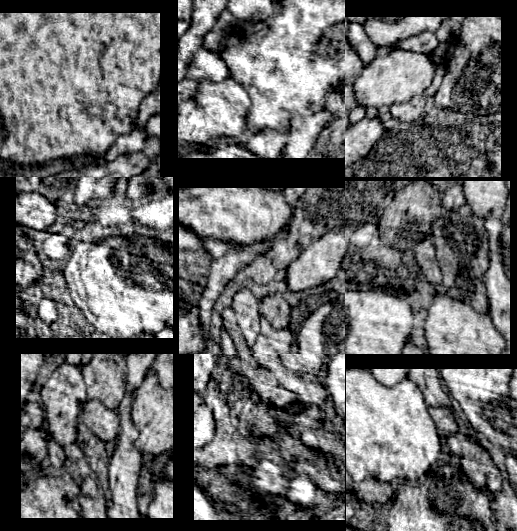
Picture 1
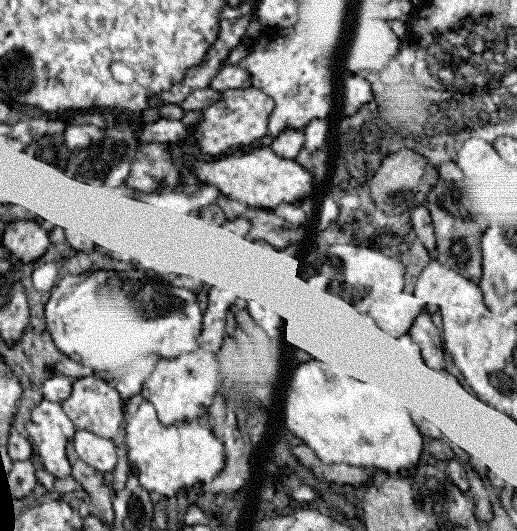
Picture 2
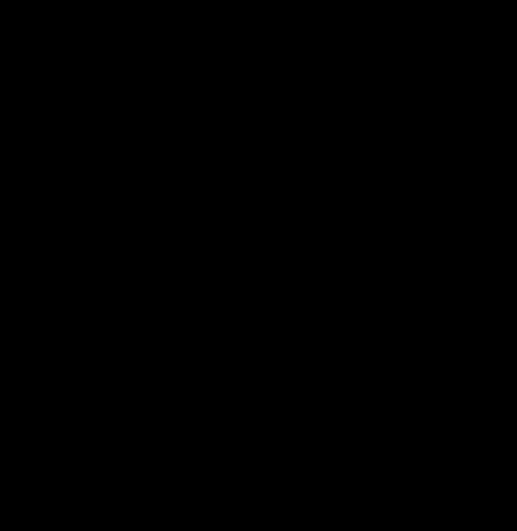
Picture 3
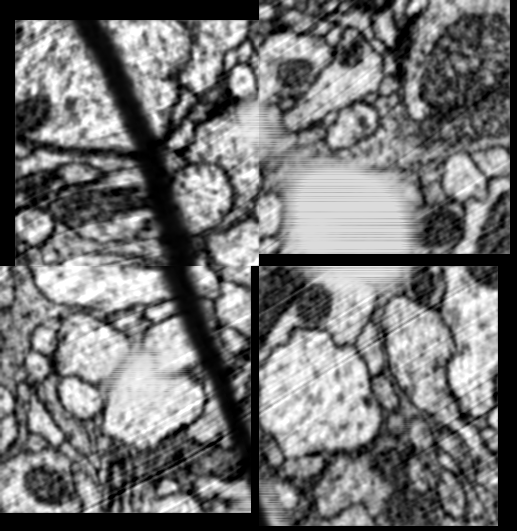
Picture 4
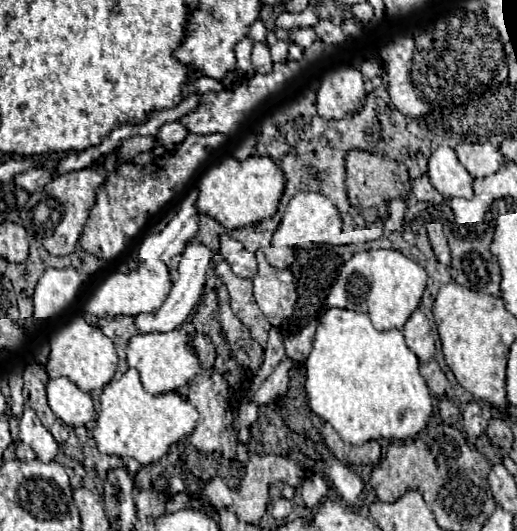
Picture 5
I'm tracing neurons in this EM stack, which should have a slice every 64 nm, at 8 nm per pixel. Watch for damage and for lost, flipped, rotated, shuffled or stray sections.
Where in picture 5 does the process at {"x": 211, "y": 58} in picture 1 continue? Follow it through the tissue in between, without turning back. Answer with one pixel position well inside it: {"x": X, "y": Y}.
{"x": 173, "y": 133}

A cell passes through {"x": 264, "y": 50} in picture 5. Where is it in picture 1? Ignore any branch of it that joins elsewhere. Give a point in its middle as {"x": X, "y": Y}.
{"x": 250, "y": 4}

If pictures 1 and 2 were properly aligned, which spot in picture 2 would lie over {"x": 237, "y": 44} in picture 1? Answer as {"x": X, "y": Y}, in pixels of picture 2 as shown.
{"x": 266, "y": 51}

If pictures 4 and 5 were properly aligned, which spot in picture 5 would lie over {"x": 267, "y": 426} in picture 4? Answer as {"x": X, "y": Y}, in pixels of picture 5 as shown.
{"x": 321, "y": 411}

